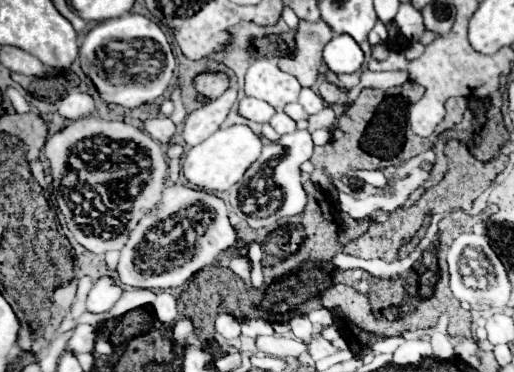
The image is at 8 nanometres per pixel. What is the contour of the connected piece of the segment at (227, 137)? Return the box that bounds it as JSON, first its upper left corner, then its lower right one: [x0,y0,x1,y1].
[182,125,262,193]

